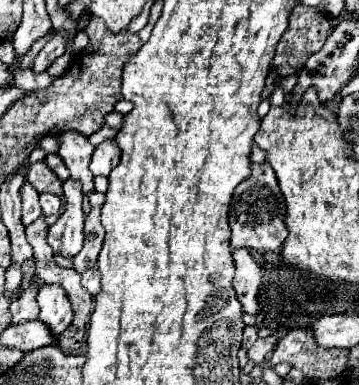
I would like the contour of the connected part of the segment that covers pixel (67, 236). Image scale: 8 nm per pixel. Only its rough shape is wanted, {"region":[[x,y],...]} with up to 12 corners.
{"region":[[67,180],[65,212],[49,228],[55,254],[73,258],[83,246],[83,194]]}

